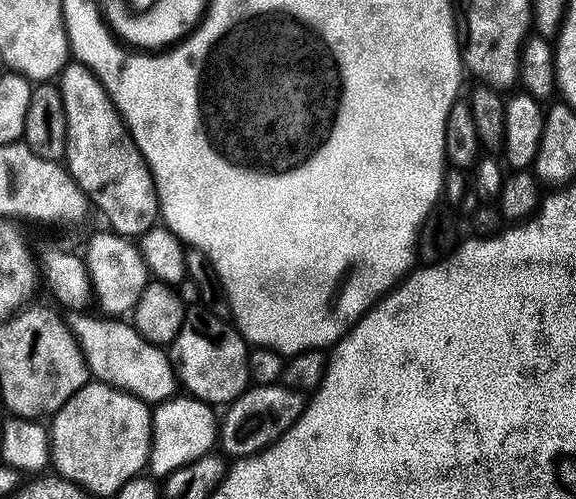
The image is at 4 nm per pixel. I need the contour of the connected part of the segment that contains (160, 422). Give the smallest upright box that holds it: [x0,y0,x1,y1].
[149,397,221,480]

